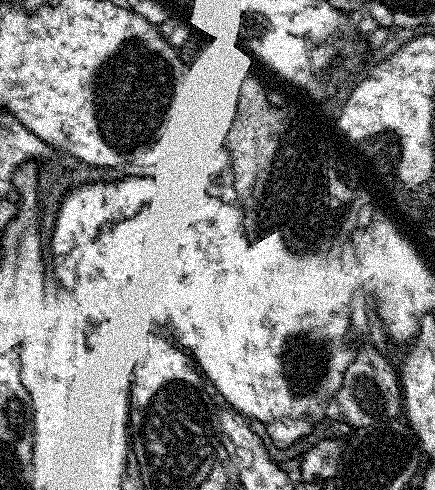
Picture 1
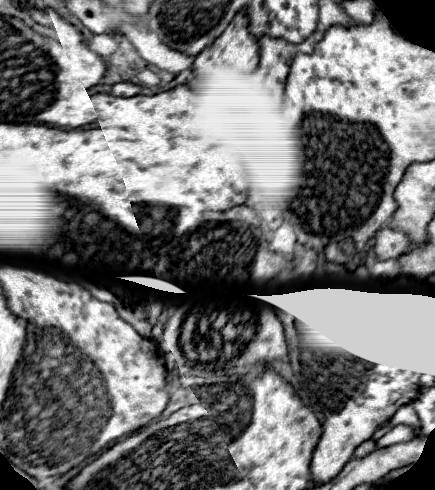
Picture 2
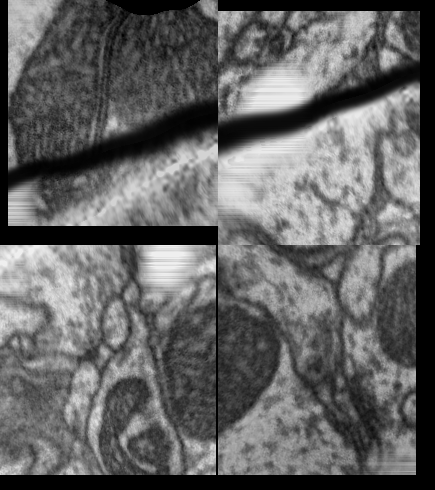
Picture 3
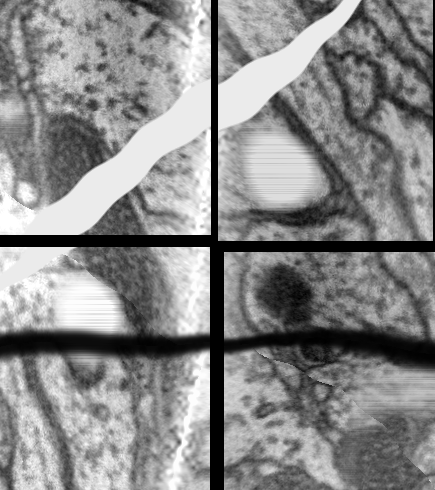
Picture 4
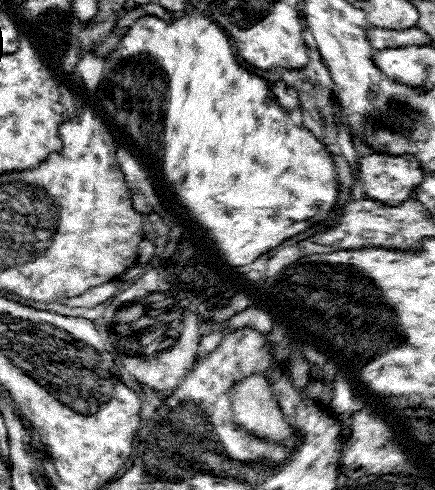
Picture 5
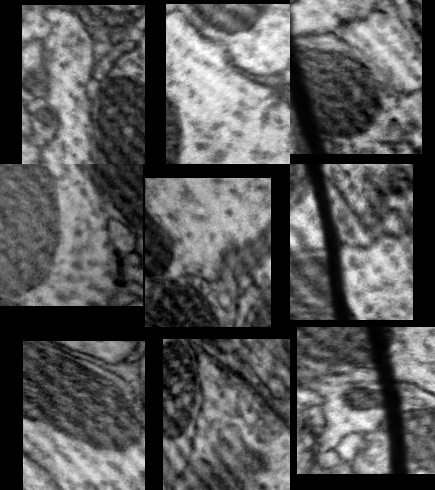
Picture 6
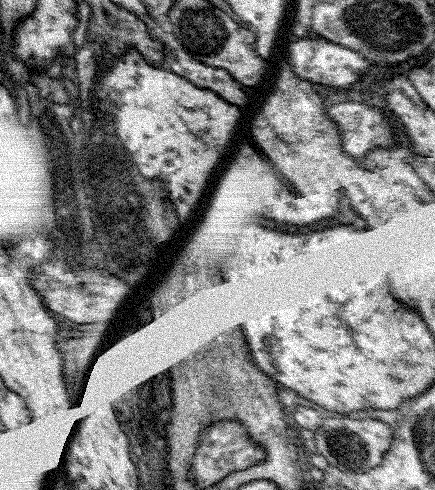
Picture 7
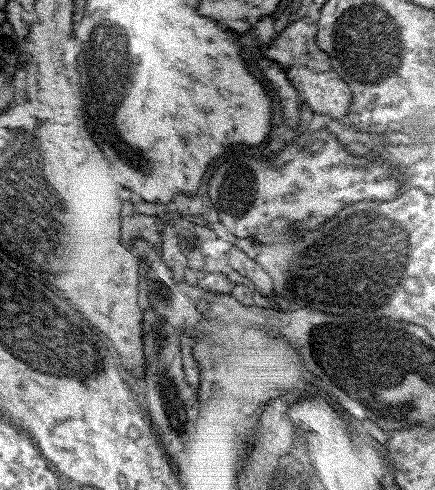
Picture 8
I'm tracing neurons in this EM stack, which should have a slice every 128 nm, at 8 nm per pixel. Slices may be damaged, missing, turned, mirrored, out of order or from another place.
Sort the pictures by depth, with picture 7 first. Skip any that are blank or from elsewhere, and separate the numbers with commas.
7, 4, 1, 5, 2, 6, 3, 8

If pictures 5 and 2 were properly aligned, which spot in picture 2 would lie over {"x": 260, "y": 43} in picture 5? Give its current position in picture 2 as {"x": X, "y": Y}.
{"x": 86, "y": 112}

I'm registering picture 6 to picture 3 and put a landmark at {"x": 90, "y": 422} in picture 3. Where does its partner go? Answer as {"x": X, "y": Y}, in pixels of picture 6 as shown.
{"x": 367, "y": 430}

